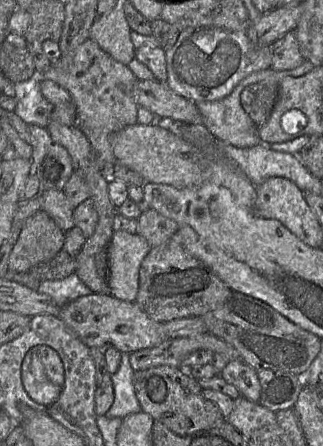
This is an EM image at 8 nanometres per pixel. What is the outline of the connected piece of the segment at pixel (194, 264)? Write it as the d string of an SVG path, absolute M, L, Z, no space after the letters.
M177 232L150 250L139 272L135 303L153 320L161 323L179 318L202 317L221 307L233 291L202 261L185 249Z

